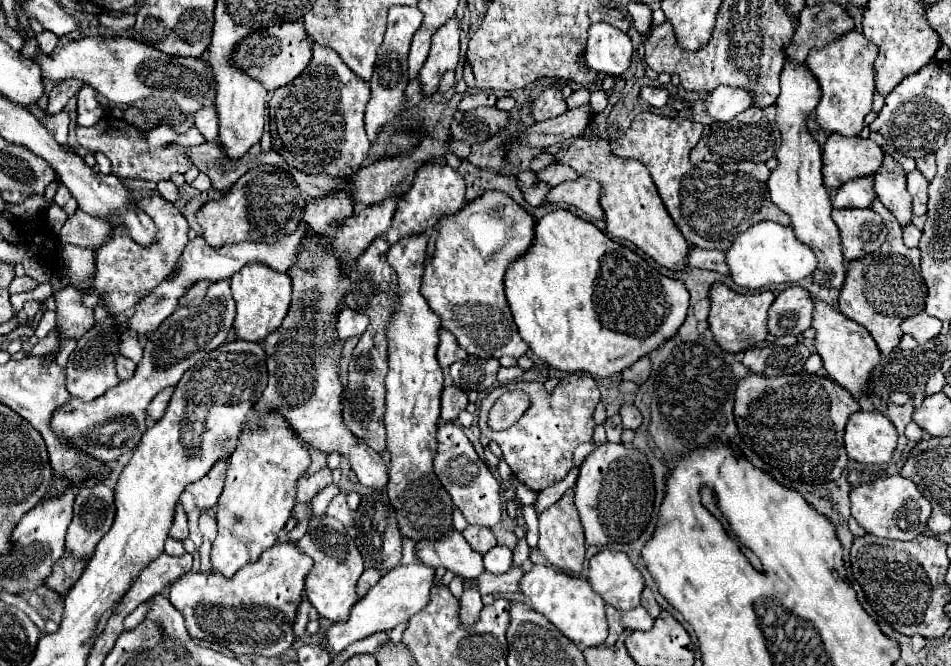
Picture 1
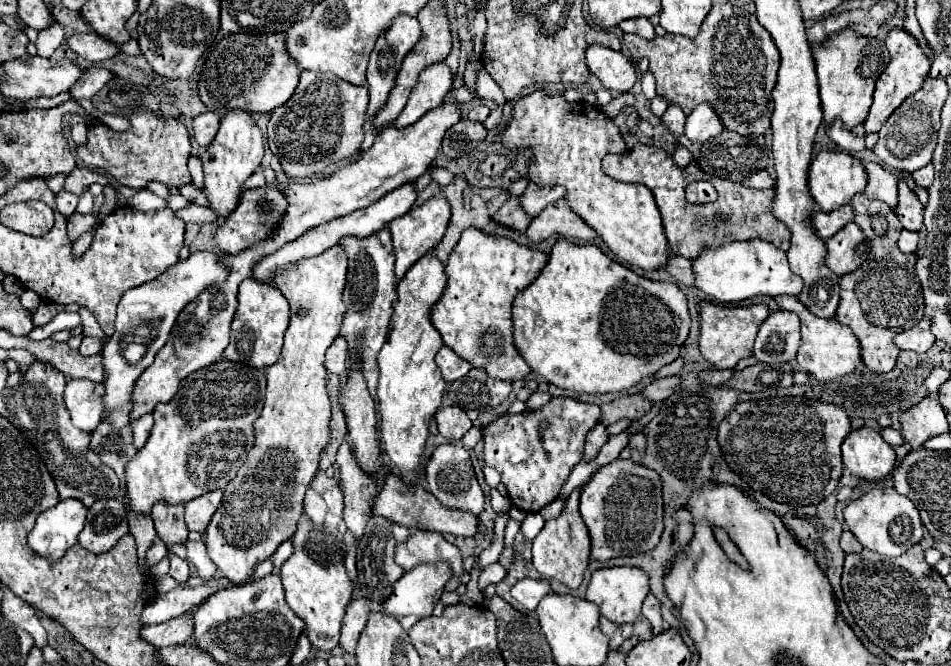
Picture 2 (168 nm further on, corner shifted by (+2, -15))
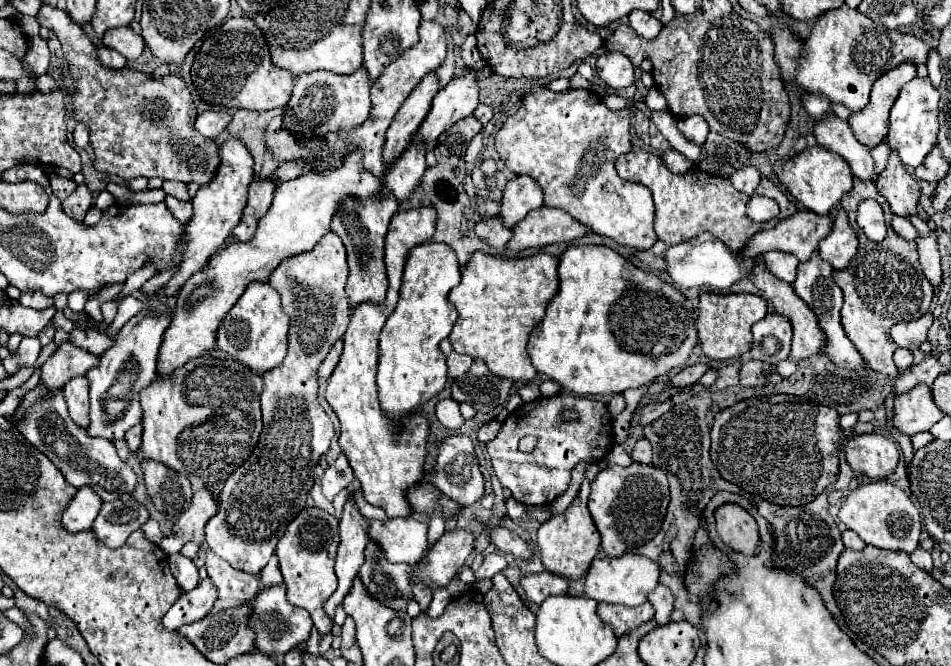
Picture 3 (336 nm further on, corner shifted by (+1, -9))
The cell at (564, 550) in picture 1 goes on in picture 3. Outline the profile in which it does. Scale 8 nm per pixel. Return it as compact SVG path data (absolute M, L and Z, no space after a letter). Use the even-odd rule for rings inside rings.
M584 479L578 497L574 499L574 503L560 515L548 519L546 523L542 523L542 527L538 529L538 549L540 549L540 557L542 563L546 567L546 571L562 575L566 579L580 579L588 565L592 563L592 559L596 557L596 553L600 551L600 533L590 517L590 511L586 507L588 503L588 493L590 493L590 483Z

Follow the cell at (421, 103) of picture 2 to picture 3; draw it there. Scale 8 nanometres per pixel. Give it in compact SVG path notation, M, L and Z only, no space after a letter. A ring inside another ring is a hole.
M428 73L420 81L420 85L410 93L410 97L404 101L404 105L396 113L390 129L386 131L386 143L382 149L384 165L394 163L394 159L398 159L402 155L402 151L410 143L412 135L416 133L416 129L422 125L422 121L430 109L430 101L434 99L434 95L438 91L440 91L440 87L438 87L434 73Z

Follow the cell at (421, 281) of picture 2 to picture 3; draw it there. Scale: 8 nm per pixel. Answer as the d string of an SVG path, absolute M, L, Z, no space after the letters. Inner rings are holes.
M428 241L410 249L398 305L380 333L380 405L394 421L400 421L410 411L422 407L446 385L446 357L438 345L450 335L454 321L458 319L454 305L448 303L448 293L460 283L460 277L458 257L446 243Z

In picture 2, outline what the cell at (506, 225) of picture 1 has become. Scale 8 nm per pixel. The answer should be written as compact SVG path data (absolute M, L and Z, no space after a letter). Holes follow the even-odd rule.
M477 227L463 231L445 265L445 291L431 307L431 323L441 333L443 343L473 367L485 369L489 377L505 381L523 379L531 369L513 345L511 303L539 275L545 263L545 253L521 247L509 237L485 235Z

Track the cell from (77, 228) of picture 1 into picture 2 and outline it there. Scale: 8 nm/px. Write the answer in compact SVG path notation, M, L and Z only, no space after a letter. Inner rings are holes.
M73 213L67 221L67 237L71 243L75 243L83 233L93 231L97 225L97 217L95 215L81 215L81 213Z

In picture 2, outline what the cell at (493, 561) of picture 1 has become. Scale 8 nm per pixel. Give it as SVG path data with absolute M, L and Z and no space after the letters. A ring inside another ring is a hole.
M493 563L493 565L485 567L485 569L481 571L481 577L479 577L479 589L485 589L485 587L491 585L491 583L499 583L505 575L507 575L507 571L503 569L501 563Z

